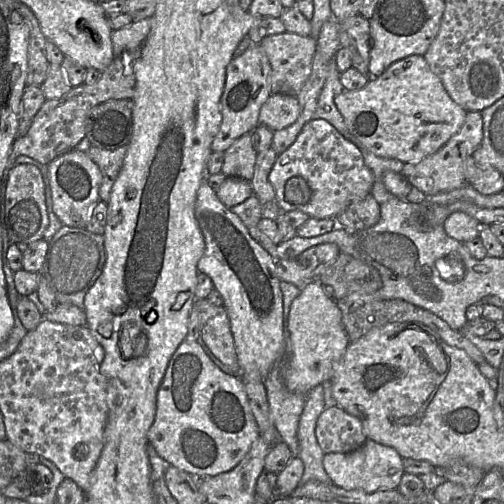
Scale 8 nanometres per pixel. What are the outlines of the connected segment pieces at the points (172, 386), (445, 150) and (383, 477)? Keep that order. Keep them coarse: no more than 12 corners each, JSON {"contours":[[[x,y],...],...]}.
{"contours":[[[198,341],[169,360],[148,443],[193,476],[260,432],[240,375]],[[467,111],[437,152],[401,175],[427,196],[466,185],[464,160],[480,146],[483,118]],[[366,439],[327,453],[332,483],[365,492],[397,489],[403,458]]]}

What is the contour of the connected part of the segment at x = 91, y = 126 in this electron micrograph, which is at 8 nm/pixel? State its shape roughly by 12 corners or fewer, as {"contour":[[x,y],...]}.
{"contour":[[111,99],[87,115],[85,137],[101,149],[127,146],[131,99]]}

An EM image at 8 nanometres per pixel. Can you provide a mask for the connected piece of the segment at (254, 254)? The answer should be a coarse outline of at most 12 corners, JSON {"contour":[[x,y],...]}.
{"contour":[[207,179],[197,263],[223,297],[240,373],[286,355],[275,259]]}

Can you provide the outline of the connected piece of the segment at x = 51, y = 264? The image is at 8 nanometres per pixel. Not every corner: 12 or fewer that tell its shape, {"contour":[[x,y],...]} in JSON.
{"contour":[[64,225],[39,273],[59,304],[84,308],[103,234]]}

